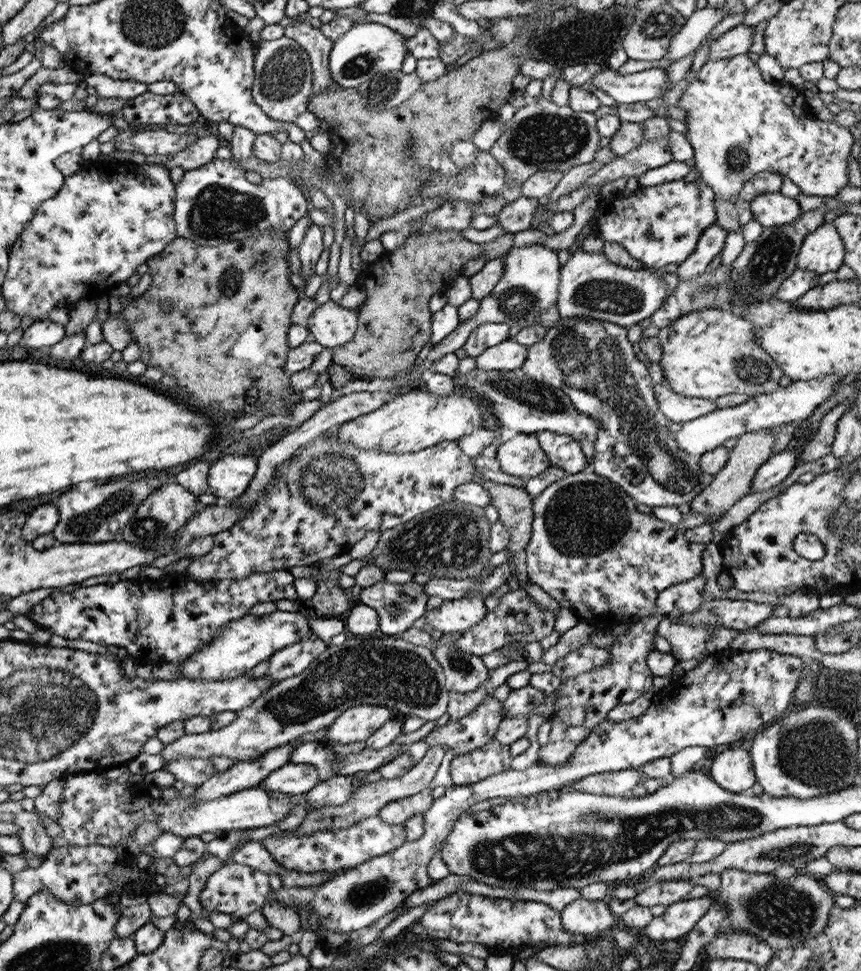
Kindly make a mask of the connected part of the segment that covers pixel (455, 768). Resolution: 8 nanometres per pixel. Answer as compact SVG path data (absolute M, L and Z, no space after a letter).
M488 740L482 747L455 756L449 764L449 776L453 785L473 784L495 773L510 770L508 745Z

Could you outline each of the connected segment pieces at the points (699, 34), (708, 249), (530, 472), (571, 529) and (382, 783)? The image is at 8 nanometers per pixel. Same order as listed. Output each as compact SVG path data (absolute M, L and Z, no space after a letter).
M708 5L701 10L694 10L693 14L685 20L685 24L681 26L681 30L677 32L675 38L671 38L667 52L663 56L663 60L677 61L680 58L693 53L693 50L699 47L701 40L711 33L724 17L727 17L727 6L715 10L709 8Z
M717 223L707 225L707 228L699 233L693 252L678 264L675 273L679 280L701 274L713 256L722 249L725 235L726 231L717 226Z
M517 433L501 443L496 448L495 458L501 472L521 480L541 475L550 466L549 459L532 434Z
M575 473L566 474L563 478L550 483L539 496L531 499L533 520L531 522L531 533L529 542L525 546L525 574L527 578L537 587L543 589L553 600L567 600L570 608L574 611L578 622L590 625L594 630L608 631L616 625L623 623L633 623L644 617L655 616L655 601L657 595L665 588L674 584L679 584L684 580L689 580L698 575L703 570L701 565L701 552L705 546L703 544L695 544L686 540L684 532L679 530L677 526L671 526L667 522L657 520L653 515L642 514L637 512L636 506L629 496L617 485L611 481L598 476L595 473Z
M428 747L425 756L415 764L409 771L401 776L392 779L379 779L375 782L365 782L360 784L351 796L339 807L330 810L328 807L318 807L310 810L301 824L295 829L286 830L290 834L313 834L316 830L329 830L330 828L347 828L353 826L356 822L378 814L378 810L389 802L400 798L407 798L426 790L427 784L431 782L435 771L444 756L444 750L441 747Z

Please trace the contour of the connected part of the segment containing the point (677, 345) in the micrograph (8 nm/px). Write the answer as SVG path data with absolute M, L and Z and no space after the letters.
M700 308L688 312L673 320L665 328L660 328L657 337L662 350L658 365L664 377L663 385L681 396L711 401L726 394L739 393L753 396L780 387L777 381L783 376L782 370L756 343L757 340L752 334L752 322L747 322L730 312L715 308Z

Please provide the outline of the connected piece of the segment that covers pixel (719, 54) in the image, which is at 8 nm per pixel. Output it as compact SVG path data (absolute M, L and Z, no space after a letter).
M741 23L727 30L709 44L707 60L723 60L727 57L746 54L749 52L754 32L753 26L743 26Z

